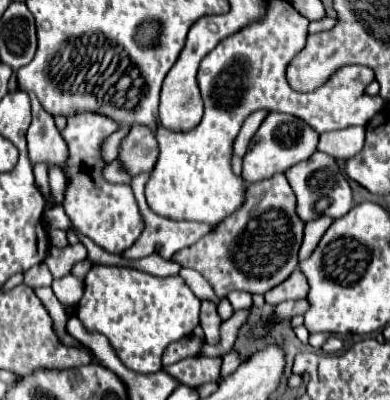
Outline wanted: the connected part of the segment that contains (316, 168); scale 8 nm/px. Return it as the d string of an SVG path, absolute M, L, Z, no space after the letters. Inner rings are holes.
M314 152L308 160L298 162L286 172L286 178L298 198L298 214L304 222L314 220L322 214L328 214L330 218L340 218L352 208L352 188L348 184L348 178L340 170L336 158L324 154L324 152Z

